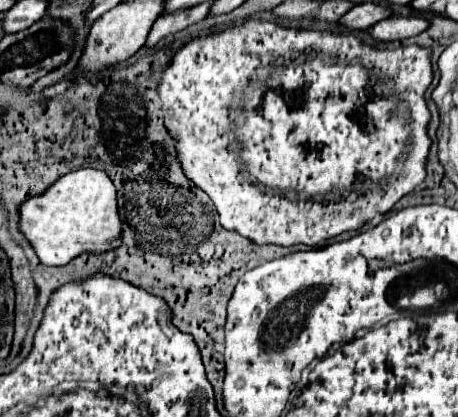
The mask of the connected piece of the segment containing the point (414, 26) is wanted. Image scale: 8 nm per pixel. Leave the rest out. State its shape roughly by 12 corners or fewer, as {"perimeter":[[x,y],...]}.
{"perimeter":[[395,16],[369,28],[377,40],[417,36],[429,28],[423,16]]}

